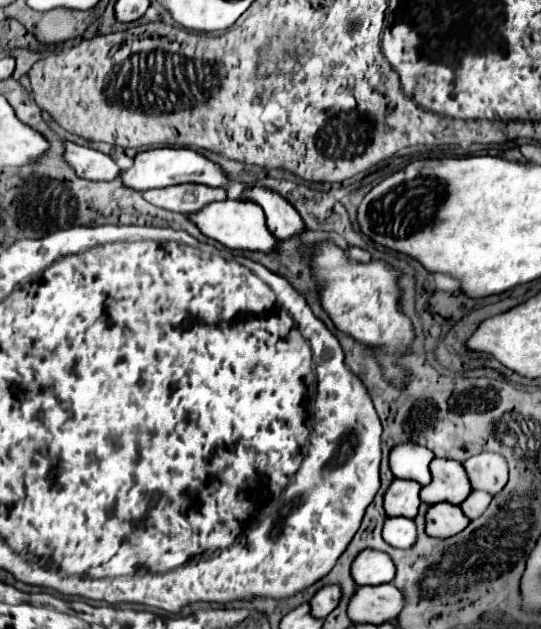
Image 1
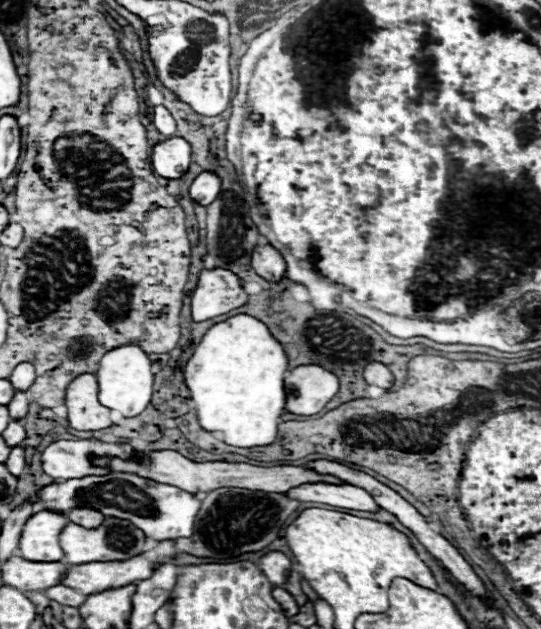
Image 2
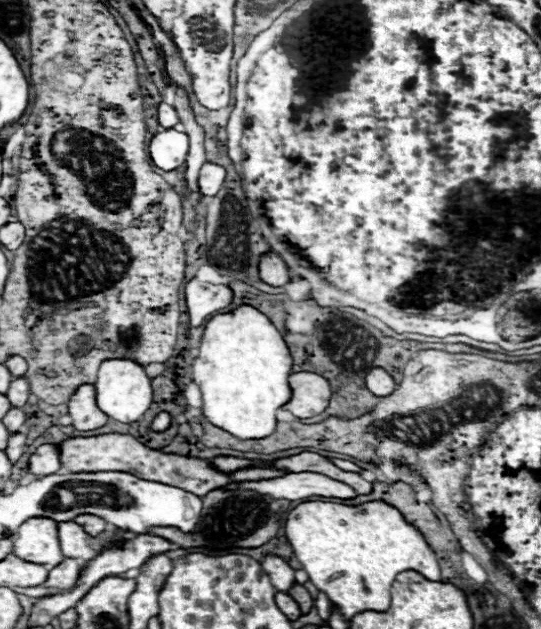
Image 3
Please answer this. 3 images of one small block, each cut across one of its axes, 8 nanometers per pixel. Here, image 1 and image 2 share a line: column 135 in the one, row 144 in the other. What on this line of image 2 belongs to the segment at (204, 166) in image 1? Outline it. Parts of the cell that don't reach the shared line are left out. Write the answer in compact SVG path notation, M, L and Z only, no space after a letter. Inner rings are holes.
M172 136L166 142L156 144L152 150L154 172L168 180L182 178L188 172L190 162L190 144L180 136Z

